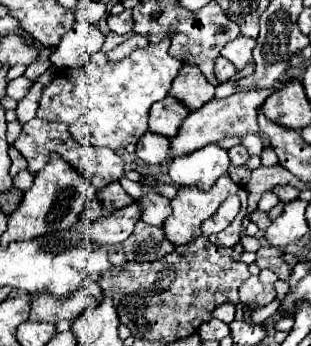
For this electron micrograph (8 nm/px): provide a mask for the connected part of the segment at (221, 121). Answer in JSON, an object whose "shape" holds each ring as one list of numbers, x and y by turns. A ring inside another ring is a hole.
{"shape":[[252,88,244,92,234,92,228,98,214,98,208,104,204,104,200,110,190,112,188,118,182,122,178,134,172,138,172,154,174,156,186,156,198,148,204,148,208,144,214,144,226,136,244,136,244,134,258,135,263,146,272,146,270,139,264,133,260,132,256,124,256,114,258,108,264,104,264,100,272,94,276,88]]}

